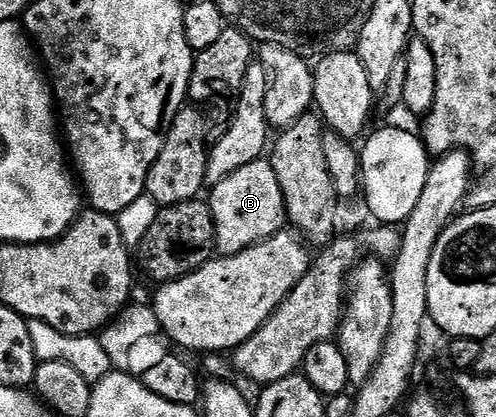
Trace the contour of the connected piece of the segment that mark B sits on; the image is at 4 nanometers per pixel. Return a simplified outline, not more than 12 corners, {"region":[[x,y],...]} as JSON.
{"region":[[269,158],[209,188],[214,246],[235,255],[287,226]]}

